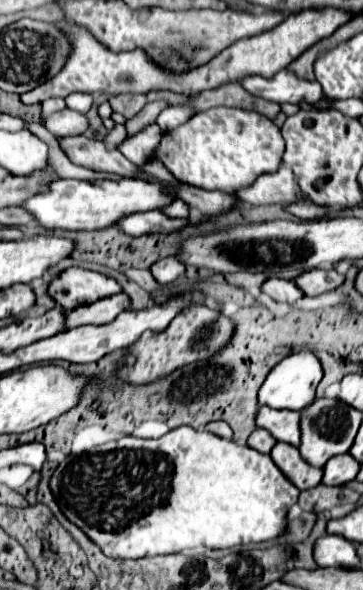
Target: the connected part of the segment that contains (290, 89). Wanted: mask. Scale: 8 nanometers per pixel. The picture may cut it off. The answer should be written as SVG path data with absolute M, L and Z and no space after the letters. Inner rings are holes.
M282 69L270 79L260 75L246 77L242 81L242 87L256 97L276 101L276 103L300 103L300 101L314 103L318 99L324 99L320 83L300 79L290 69Z

